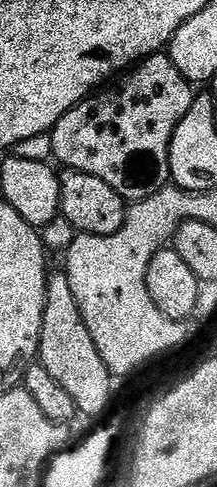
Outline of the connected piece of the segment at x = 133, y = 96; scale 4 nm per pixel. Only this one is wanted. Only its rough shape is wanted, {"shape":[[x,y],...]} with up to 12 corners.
{"shape":[[167,53],[49,132],[60,168],[124,201],[171,183],[196,97]]}

